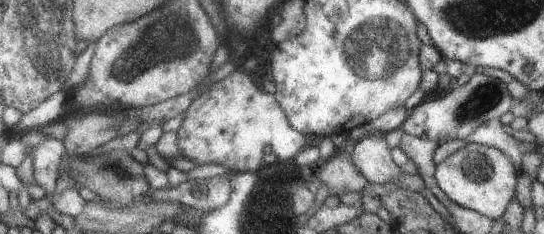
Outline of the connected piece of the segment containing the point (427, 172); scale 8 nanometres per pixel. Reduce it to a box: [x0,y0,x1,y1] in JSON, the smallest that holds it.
[398,134,451,207]

